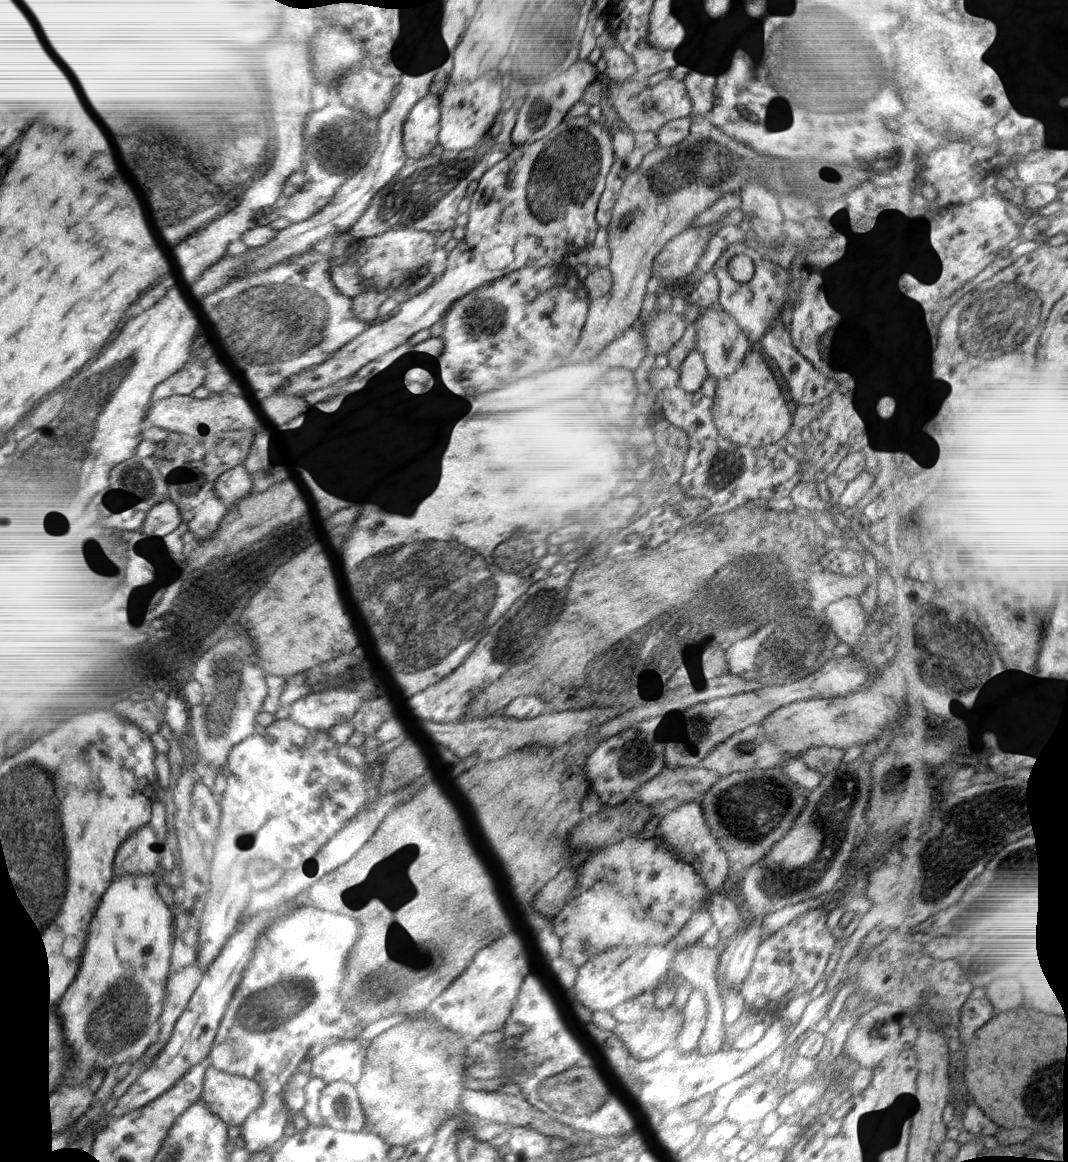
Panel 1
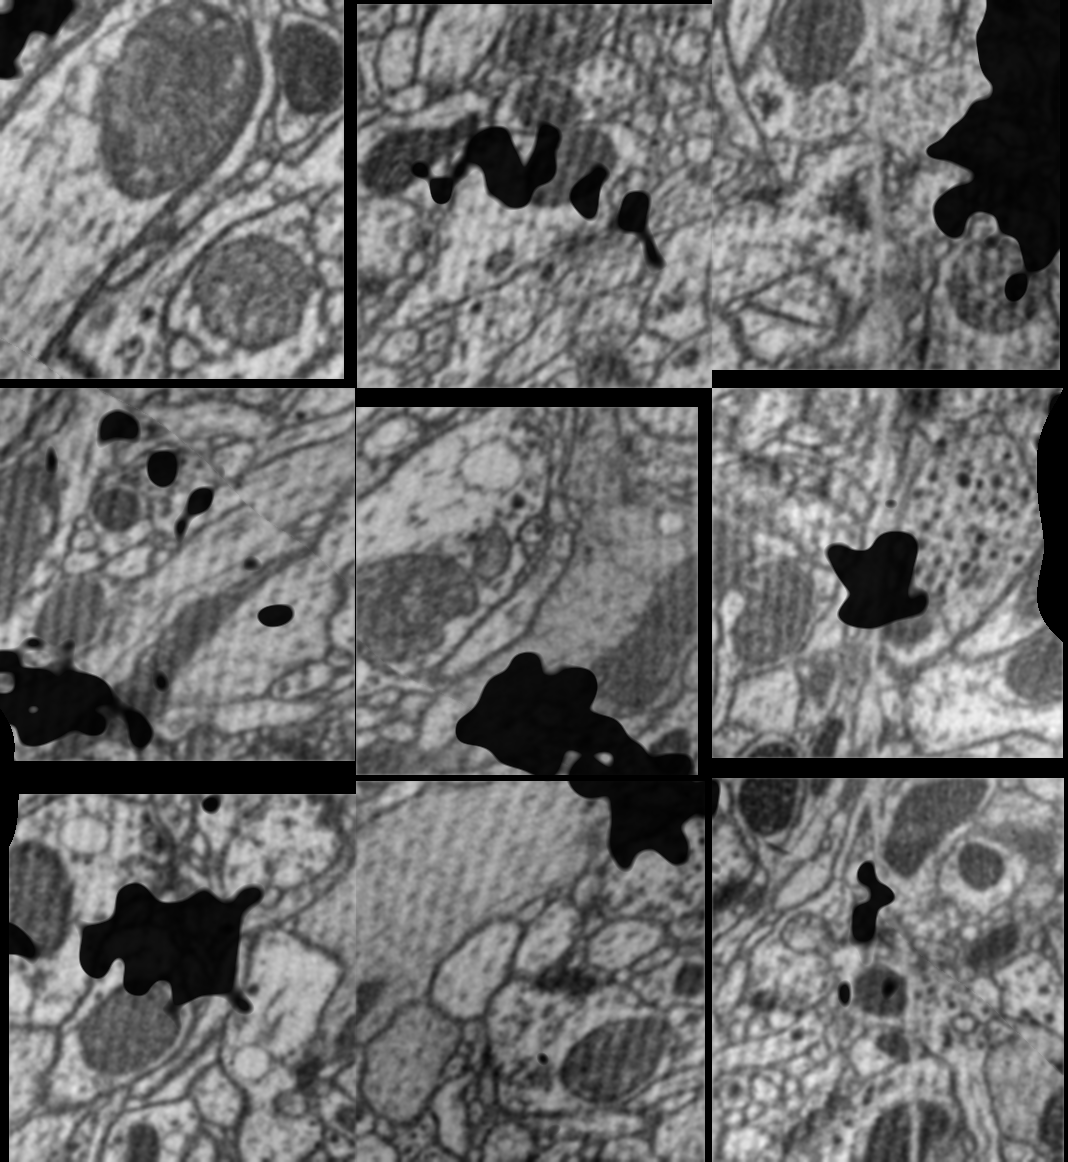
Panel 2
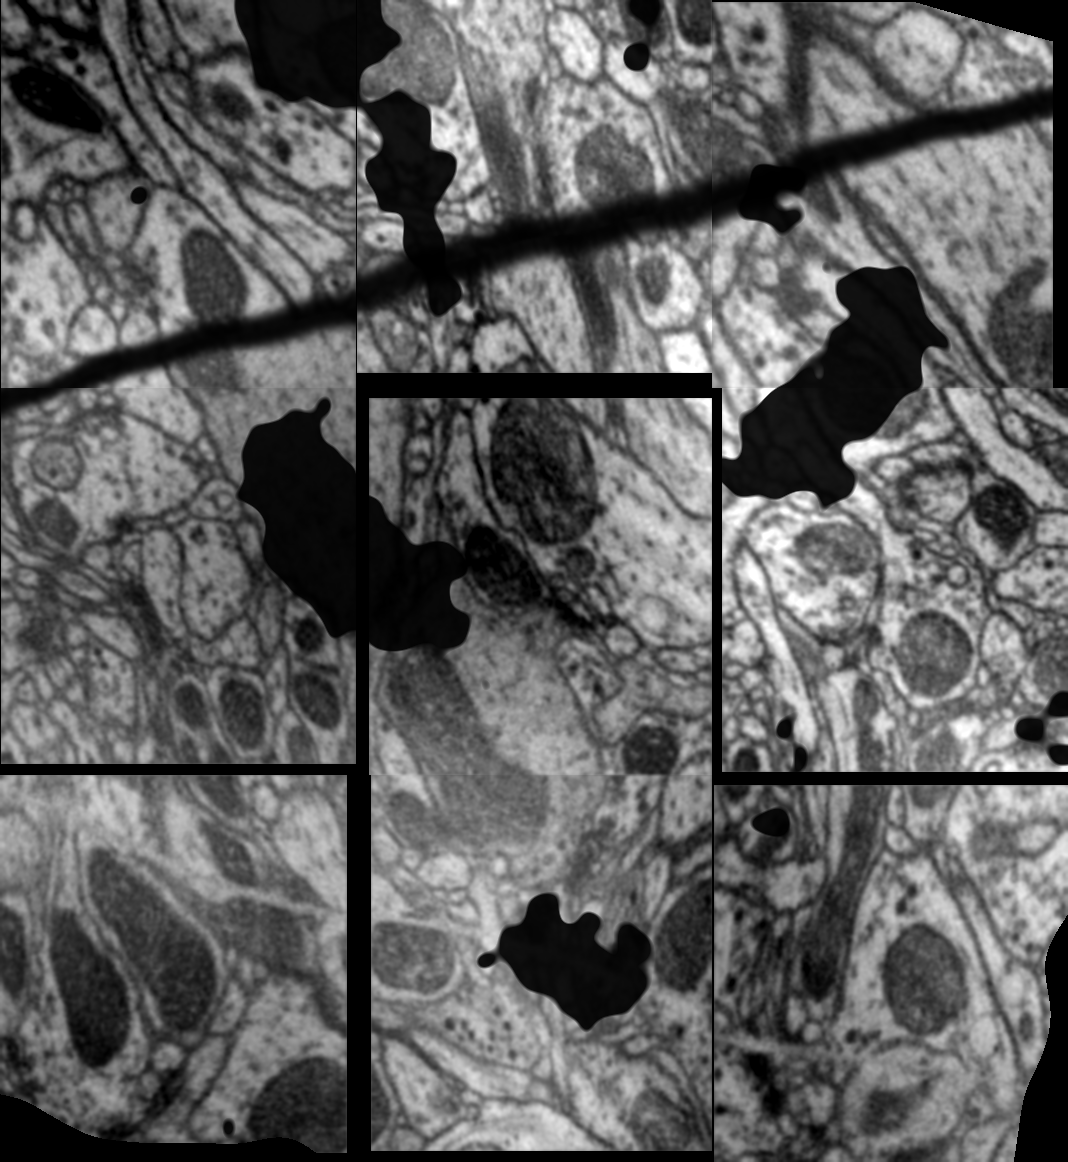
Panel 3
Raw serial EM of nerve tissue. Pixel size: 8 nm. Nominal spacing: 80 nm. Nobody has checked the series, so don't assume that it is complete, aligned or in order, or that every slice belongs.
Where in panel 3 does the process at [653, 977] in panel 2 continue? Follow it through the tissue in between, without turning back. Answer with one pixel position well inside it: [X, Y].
[97, 556]

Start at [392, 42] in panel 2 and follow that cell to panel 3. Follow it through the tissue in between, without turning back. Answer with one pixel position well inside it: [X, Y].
[1059, 528]

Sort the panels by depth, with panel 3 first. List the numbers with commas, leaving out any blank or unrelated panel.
3, 1, 2

